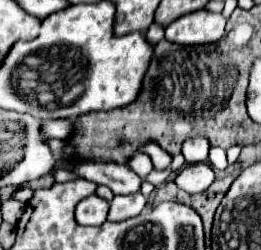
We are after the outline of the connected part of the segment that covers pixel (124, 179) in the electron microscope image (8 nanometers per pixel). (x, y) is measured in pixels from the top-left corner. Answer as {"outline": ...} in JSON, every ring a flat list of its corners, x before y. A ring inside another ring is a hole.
{"outline":[[81,161,81,165,75,165,73,171,83,179,107,185,115,195,129,195,141,187,141,177,135,175,127,165]]}

